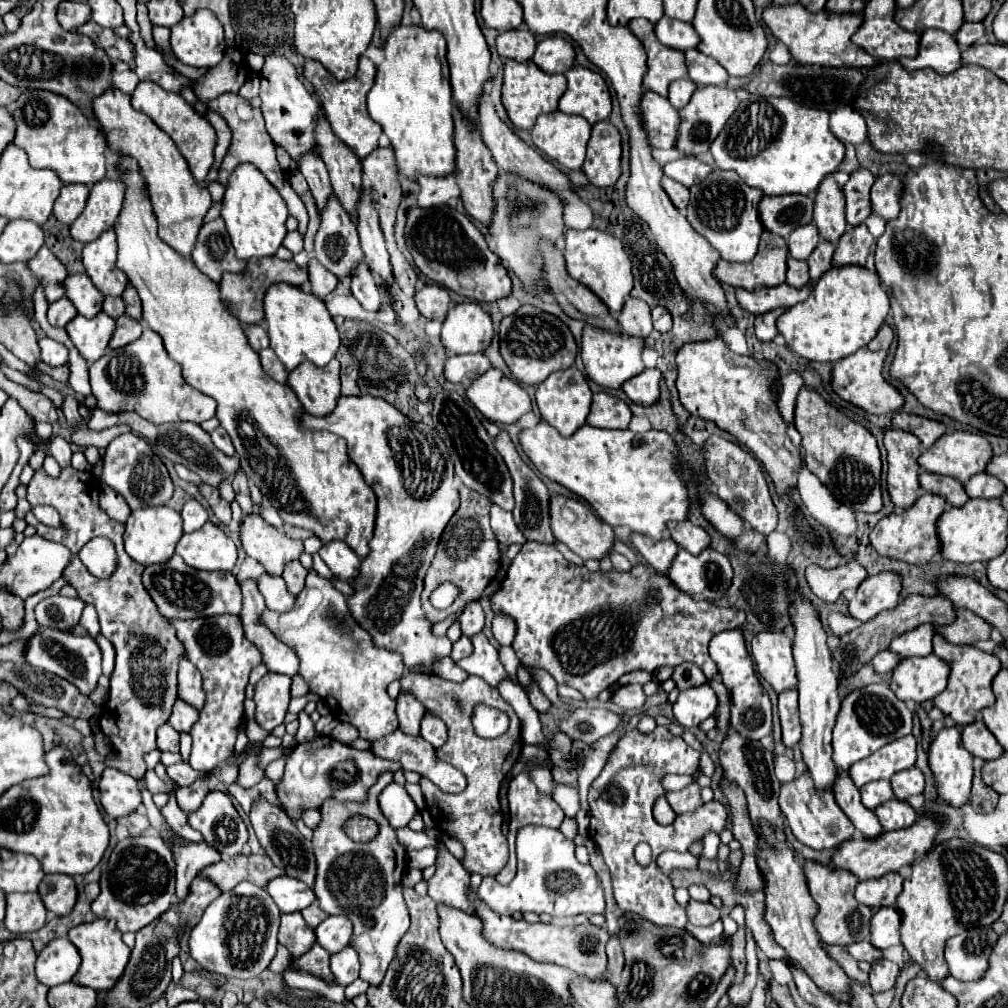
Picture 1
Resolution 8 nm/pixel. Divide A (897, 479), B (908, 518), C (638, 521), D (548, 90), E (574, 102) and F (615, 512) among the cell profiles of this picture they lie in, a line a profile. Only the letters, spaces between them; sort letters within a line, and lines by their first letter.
A
B
C F
D
E

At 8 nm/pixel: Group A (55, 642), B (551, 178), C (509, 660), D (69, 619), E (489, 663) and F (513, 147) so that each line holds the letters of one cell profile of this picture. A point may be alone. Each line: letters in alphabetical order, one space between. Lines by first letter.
A
B F
C
D
E

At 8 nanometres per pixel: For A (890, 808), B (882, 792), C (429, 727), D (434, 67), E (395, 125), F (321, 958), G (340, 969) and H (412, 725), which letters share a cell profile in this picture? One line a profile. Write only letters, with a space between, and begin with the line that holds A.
A
B
C
D E
F
G
H

